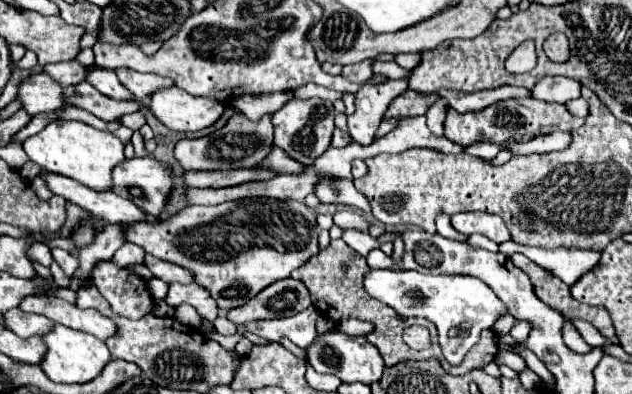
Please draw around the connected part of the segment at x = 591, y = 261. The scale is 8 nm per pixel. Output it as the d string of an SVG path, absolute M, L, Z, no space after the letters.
M504 242L500 246L500 252L506 256L512 256L514 252L524 254L538 266L550 270L566 286L574 286L586 272L590 272L600 262L600 252L580 250L580 248L564 248L564 246L546 250L546 248L520 246L516 242Z

